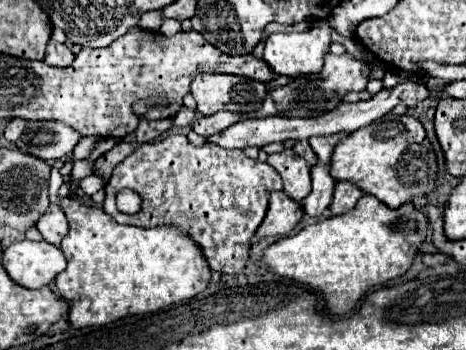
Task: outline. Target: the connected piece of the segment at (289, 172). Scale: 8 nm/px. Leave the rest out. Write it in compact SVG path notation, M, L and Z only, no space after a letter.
M294 150L268 156L268 164L280 174L286 196L300 202L310 194L310 166Z

